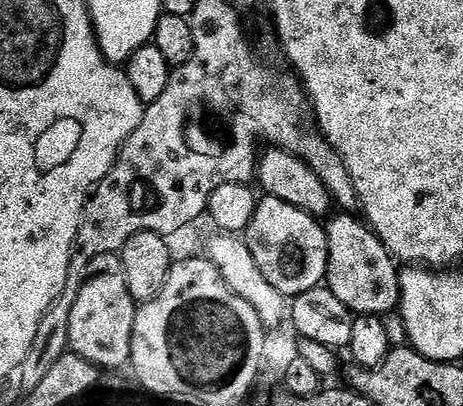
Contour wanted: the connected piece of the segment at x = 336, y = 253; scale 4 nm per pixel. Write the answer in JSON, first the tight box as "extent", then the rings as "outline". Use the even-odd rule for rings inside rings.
{"extent":[326,213,401,316],"outline":[[[351,213],[339,214],[343,215],[336,214],[330,220],[332,223],[326,224],[329,249],[326,286],[330,287],[337,301],[341,301],[341,305],[348,307],[355,315],[384,316],[396,310],[401,274],[400,268],[395,268],[396,260],[362,218],[354,219]]]}

